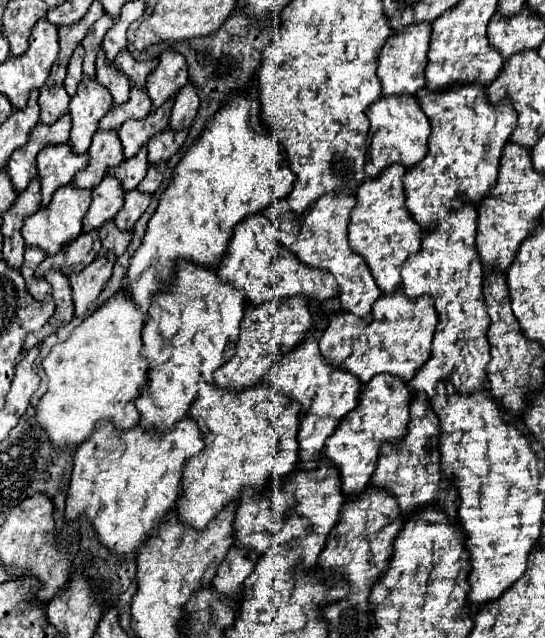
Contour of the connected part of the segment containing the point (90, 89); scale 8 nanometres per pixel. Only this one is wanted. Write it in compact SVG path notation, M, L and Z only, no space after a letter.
M82 77L76 95L70 99L70 115L72 115L72 135L70 145L76 153L86 153L92 135L98 129L100 119L108 113L112 105L112 95L104 85L90 77Z

